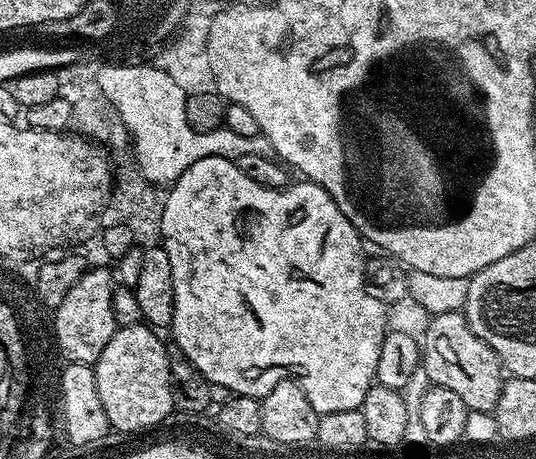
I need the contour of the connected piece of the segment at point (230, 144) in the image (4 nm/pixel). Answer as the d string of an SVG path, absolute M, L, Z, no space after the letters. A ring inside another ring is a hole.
M152 62L127 64L105 63L99 75L108 96L115 101L117 113L130 137L130 148L136 151L138 172L149 184L171 186L194 162L217 156L236 161L252 151L252 140L243 134L221 126L209 132L200 132L187 124L182 115L182 90Z

